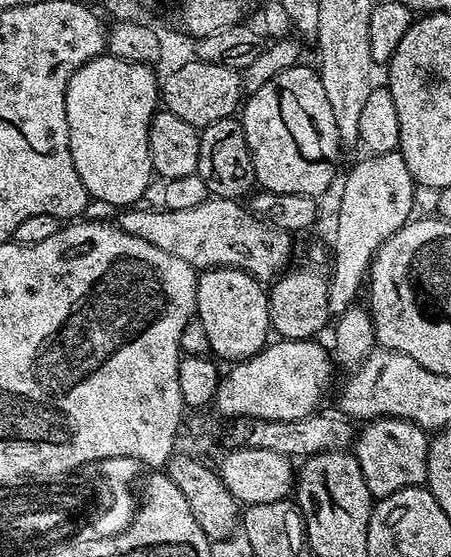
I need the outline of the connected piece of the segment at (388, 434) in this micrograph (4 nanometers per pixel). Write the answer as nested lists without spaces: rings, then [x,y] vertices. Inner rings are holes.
[[[380,417],[366,424],[363,432],[358,432],[353,443],[353,454],[361,465],[361,473],[365,477],[365,485],[376,500],[389,493],[397,493],[397,489],[406,487],[422,487],[427,482],[427,448],[428,432],[416,423],[404,419]]]

